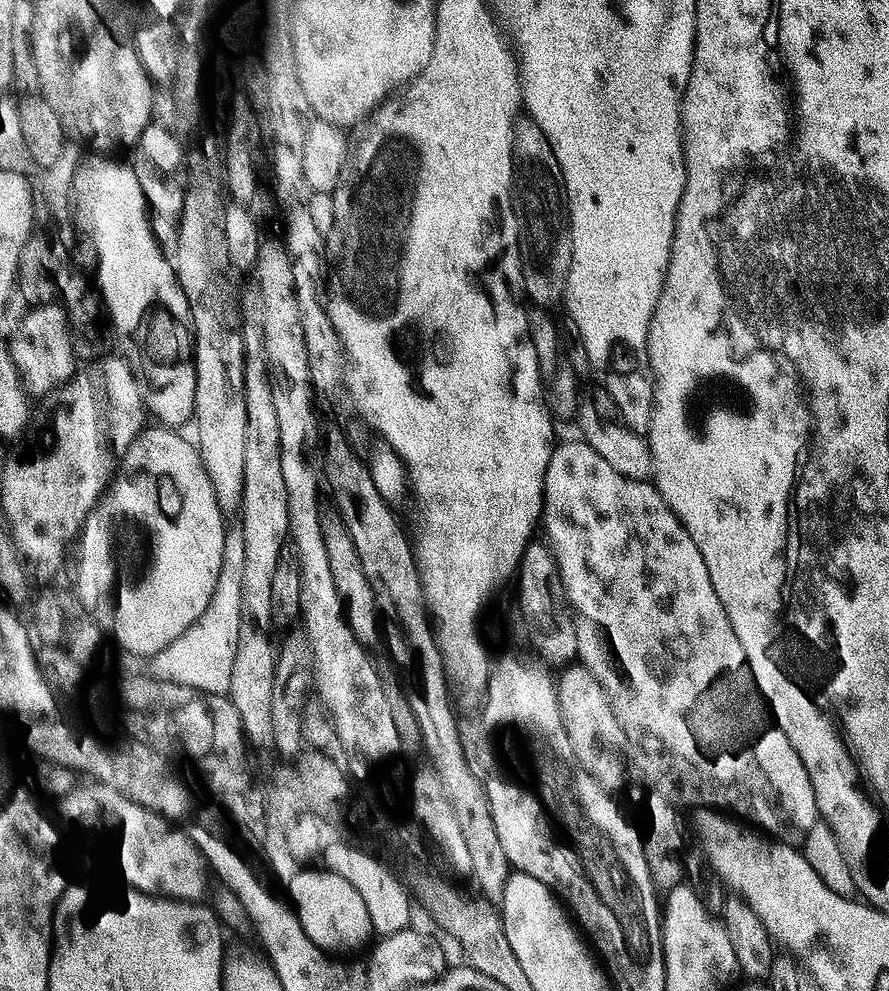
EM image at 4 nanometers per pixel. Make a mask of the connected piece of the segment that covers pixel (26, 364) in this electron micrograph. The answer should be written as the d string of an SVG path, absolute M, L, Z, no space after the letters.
M57 302L55 304L37 304L27 309L28 313L20 320L20 325L16 328L16 333L13 334L12 340L10 339L10 347L12 349L12 360L16 363L16 368L20 371L20 379L23 380L25 388L28 389L29 393L33 397L44 396L47 394L55 393L57 388L62 387L71 378L74 373L78 370L78 363L76 364L76 348L72 345L72 330L74 334L74 328L68 325L68 312L63 308L63 303Z

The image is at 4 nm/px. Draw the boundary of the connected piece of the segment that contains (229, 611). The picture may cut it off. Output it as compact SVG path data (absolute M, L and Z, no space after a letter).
M240 530L229 531L224 537L224 558L222 560L222 570L215 594L207 610L200 615L199 620L186 630L163 652L157 652L151 657L151 675L161 676L163 680L173 680L175 684L185 684L191 688L203 688L210 692L227 693L232 686L232 675L235 670L237 656L237 645L241 641L244 630L244 592L243 580L245 570L245 540Z

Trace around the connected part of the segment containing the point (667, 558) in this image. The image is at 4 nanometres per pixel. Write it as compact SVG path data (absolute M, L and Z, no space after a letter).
M582 438L575 439L564 440L561 444L559 441L550 454L544 479L542 532L544 528L548 535L546 543L558 562L558 574L562 574L562 586L566 586L568 601L571 602L576 617L579 661L595 674L598 682L602 682L614 706L614 714L618 714L618 722L622 722L622 730L628 739L627 751L630 753L631 763L632 760L636 763L641 778L649 784L647 787L673 806L689 804L689 809L692 810L723 810L776 838L788 838L791 832L807 833L818 820L810 774L806 774L806 766L802 766L798 750L790 746L790 738L782 734L764 703L764 695L758 690L752 677L746 650L742 650L742 642L738 642L738 634L734 634L734 626L730 626L726 606L722 606L722 598L718 598L718 593L714 591L714 582L710 582L710 570L706 570L706 561L702 559L698 546L694 546L694 538L686 534L686 526L682 526L674 510L666 506L666 498L662 498L655 484L618 474L618 470L608 465L606 458L598 454L598 450L591 448Z

